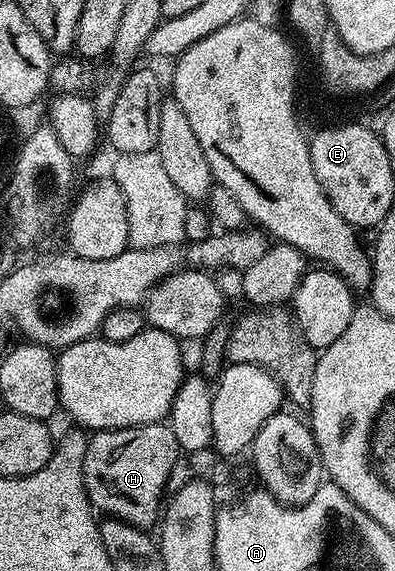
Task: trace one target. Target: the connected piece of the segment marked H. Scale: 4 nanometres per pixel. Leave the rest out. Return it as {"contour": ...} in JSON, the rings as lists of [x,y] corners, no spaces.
{"contour":[[[167,423],[92,432],[85,451],[85,491],[100,514],[115,517],[144,531],[150,530],[150,525],[154,526],[160,520],[161,506],[168,492],[167,480],[179,457],[181,450],[177,435],[173,435]]]}

